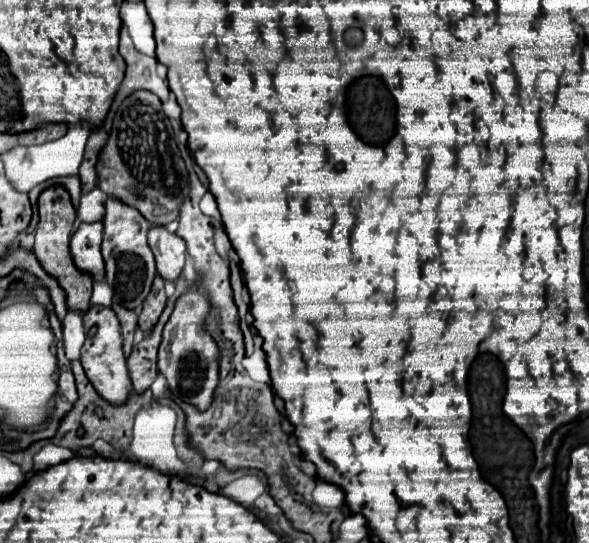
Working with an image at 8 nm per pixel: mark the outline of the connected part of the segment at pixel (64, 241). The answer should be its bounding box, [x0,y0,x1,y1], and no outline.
[34,186,92,312]

